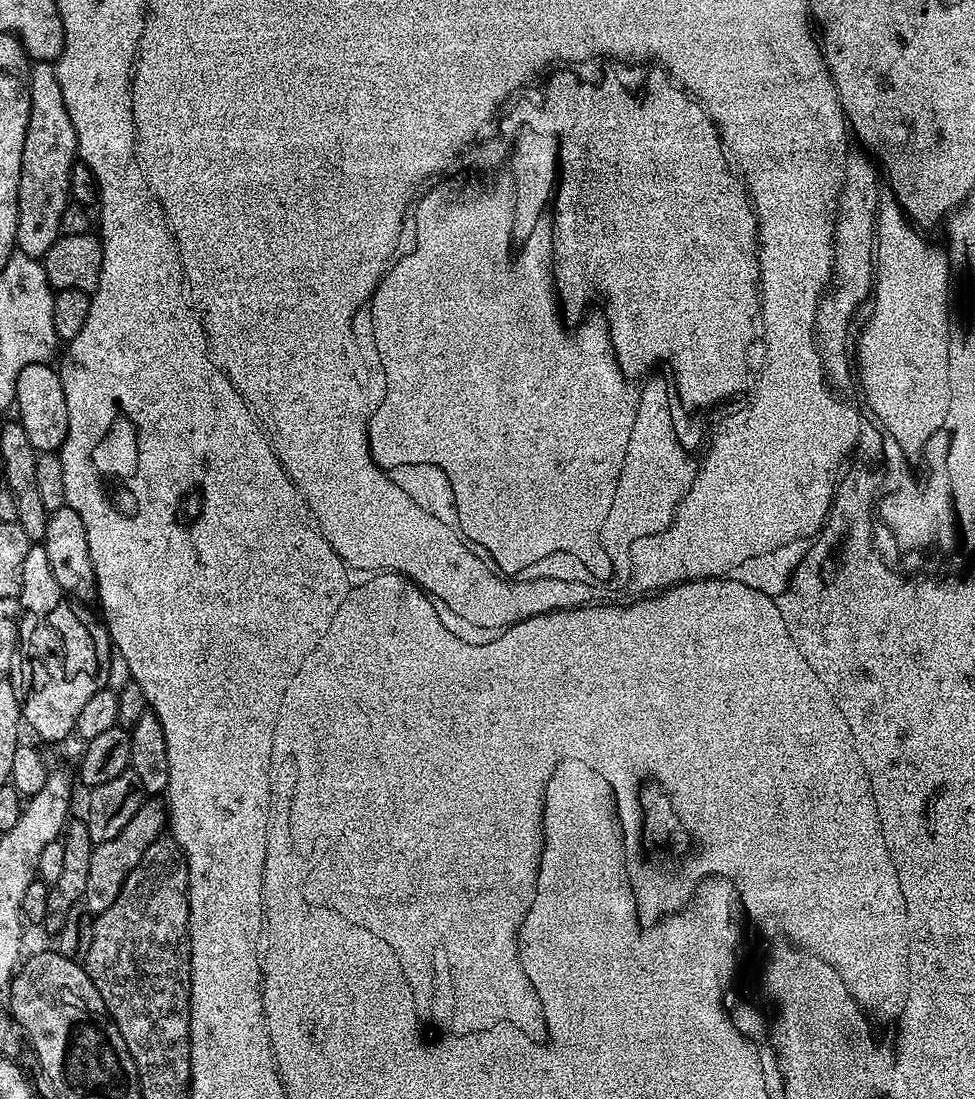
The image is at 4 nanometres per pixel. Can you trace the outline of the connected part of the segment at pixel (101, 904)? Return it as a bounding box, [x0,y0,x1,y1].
[82,799,169,914]

